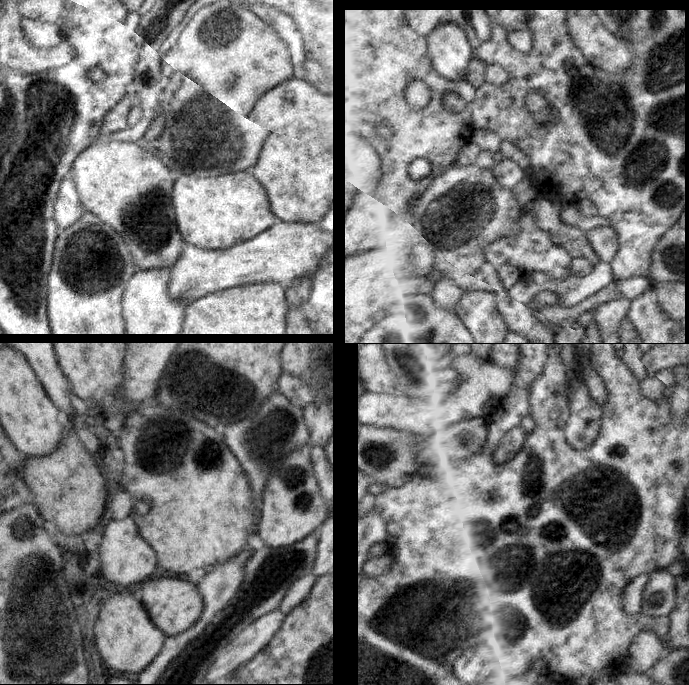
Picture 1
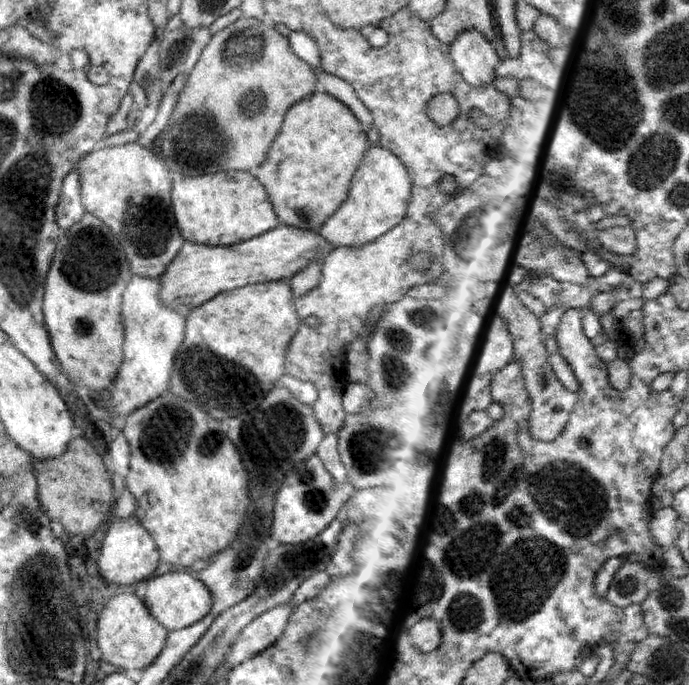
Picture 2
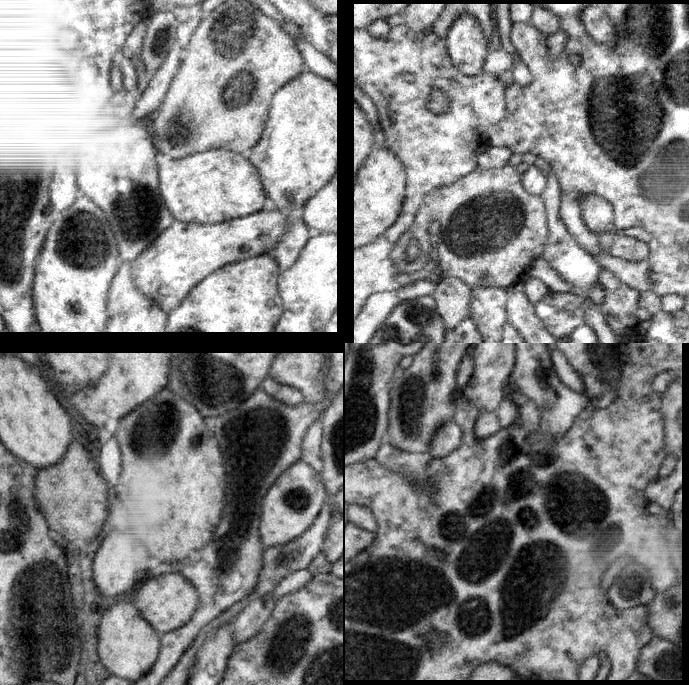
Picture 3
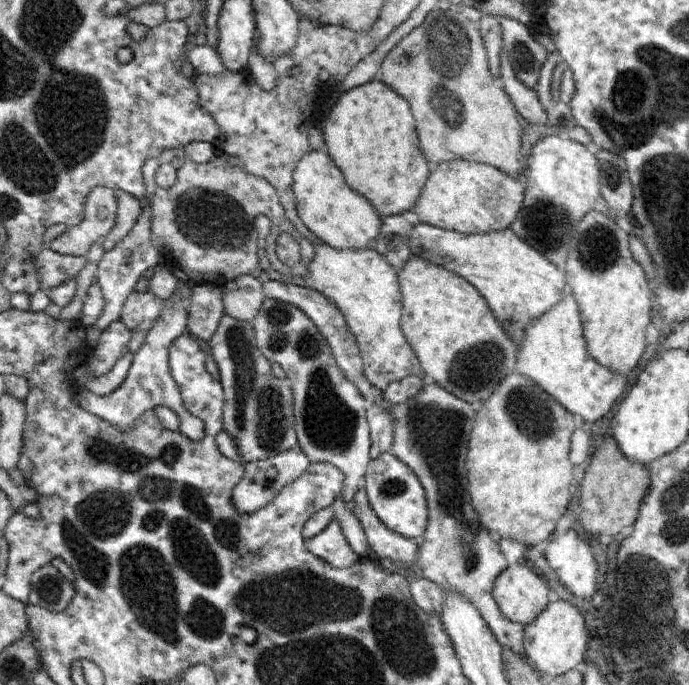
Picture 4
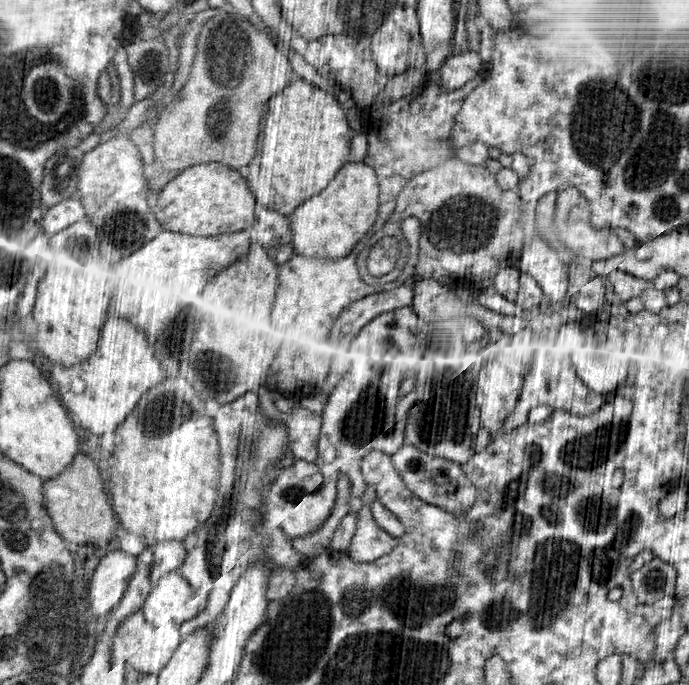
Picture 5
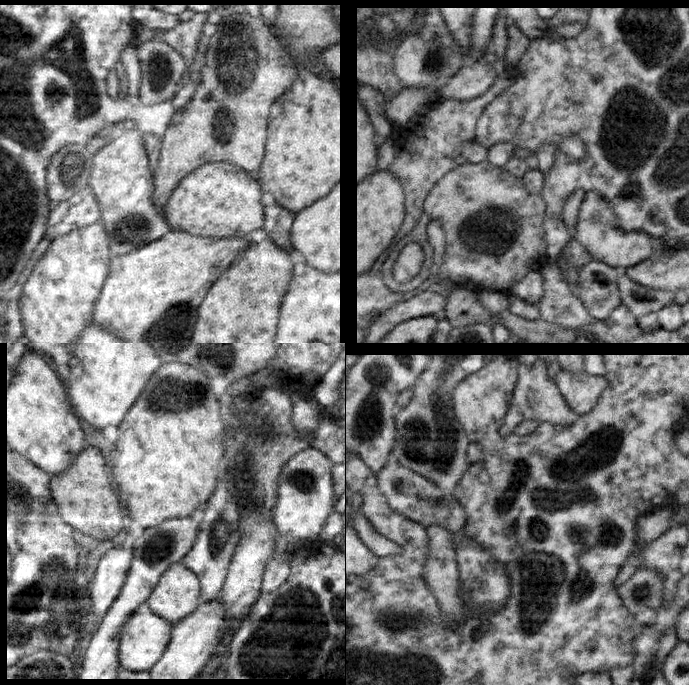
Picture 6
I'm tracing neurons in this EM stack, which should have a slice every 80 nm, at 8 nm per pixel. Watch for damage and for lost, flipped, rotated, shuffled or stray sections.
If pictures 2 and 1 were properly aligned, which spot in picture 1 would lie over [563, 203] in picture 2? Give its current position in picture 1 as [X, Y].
[555, 207]

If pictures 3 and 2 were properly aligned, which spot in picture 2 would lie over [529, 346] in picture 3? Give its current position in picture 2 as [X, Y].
[525, 342]

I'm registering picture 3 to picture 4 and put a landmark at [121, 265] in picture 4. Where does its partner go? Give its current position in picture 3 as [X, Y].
[576, 269]

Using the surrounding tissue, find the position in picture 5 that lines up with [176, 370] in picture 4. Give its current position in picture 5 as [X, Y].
[527, 365]

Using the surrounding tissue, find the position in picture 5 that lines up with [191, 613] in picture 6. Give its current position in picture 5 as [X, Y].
[200, 616]

